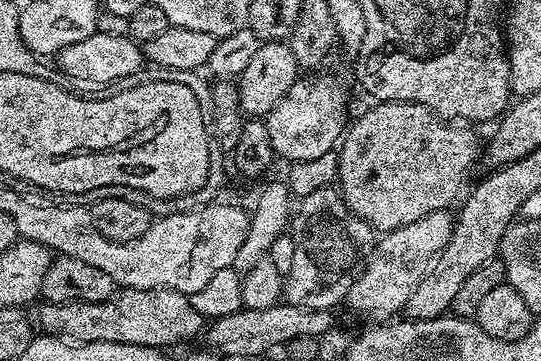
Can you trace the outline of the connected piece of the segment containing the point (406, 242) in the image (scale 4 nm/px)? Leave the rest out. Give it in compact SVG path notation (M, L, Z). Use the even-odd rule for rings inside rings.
M447 209L430 212L430 216L414 220L414 224L387 231L381 237L384 239L375 243L368 261L350 288L346 306L356 314L369 314L372 320L388 320L399 315L396 313L407 307L414 288L418 288L418 284L422 284L424 277L436 267L438 256L442 256L446 244L450 244L453 225L453 211Z

